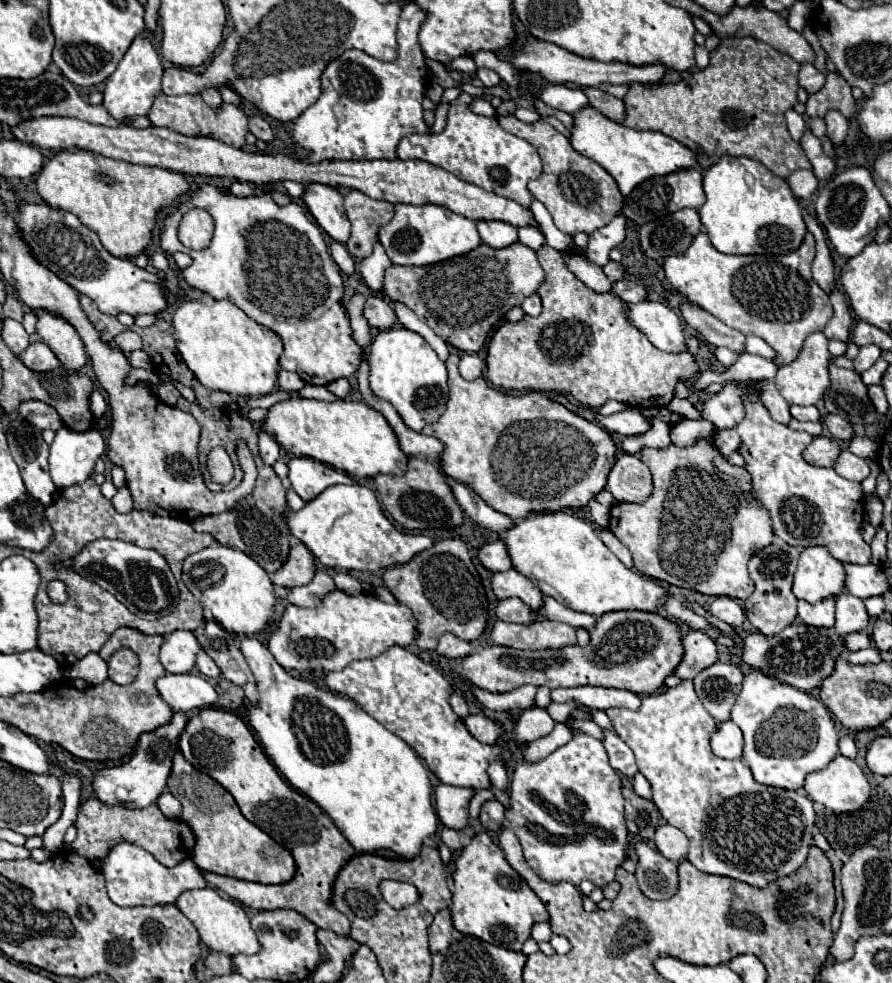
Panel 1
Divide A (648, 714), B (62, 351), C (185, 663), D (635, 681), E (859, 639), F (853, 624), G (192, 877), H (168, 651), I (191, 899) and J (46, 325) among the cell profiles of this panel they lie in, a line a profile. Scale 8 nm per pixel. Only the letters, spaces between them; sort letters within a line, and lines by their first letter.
A
B J
C H
D
E
F
G
I

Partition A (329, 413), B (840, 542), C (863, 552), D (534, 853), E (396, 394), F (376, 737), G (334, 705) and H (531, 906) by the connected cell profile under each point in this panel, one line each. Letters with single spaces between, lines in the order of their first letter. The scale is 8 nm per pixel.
A
B C
D
E
F G
H

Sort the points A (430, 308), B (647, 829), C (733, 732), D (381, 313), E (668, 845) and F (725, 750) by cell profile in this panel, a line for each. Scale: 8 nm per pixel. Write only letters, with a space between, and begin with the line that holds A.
A
B
C F
D
E

